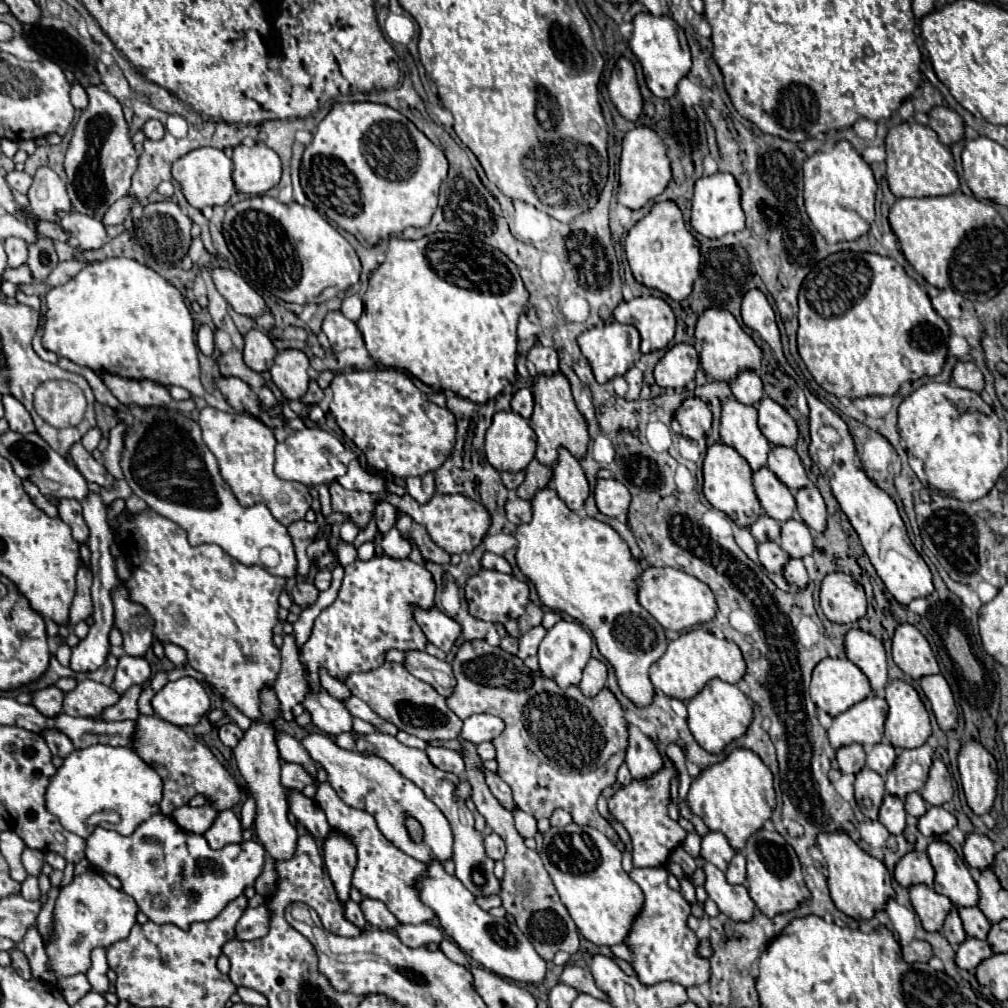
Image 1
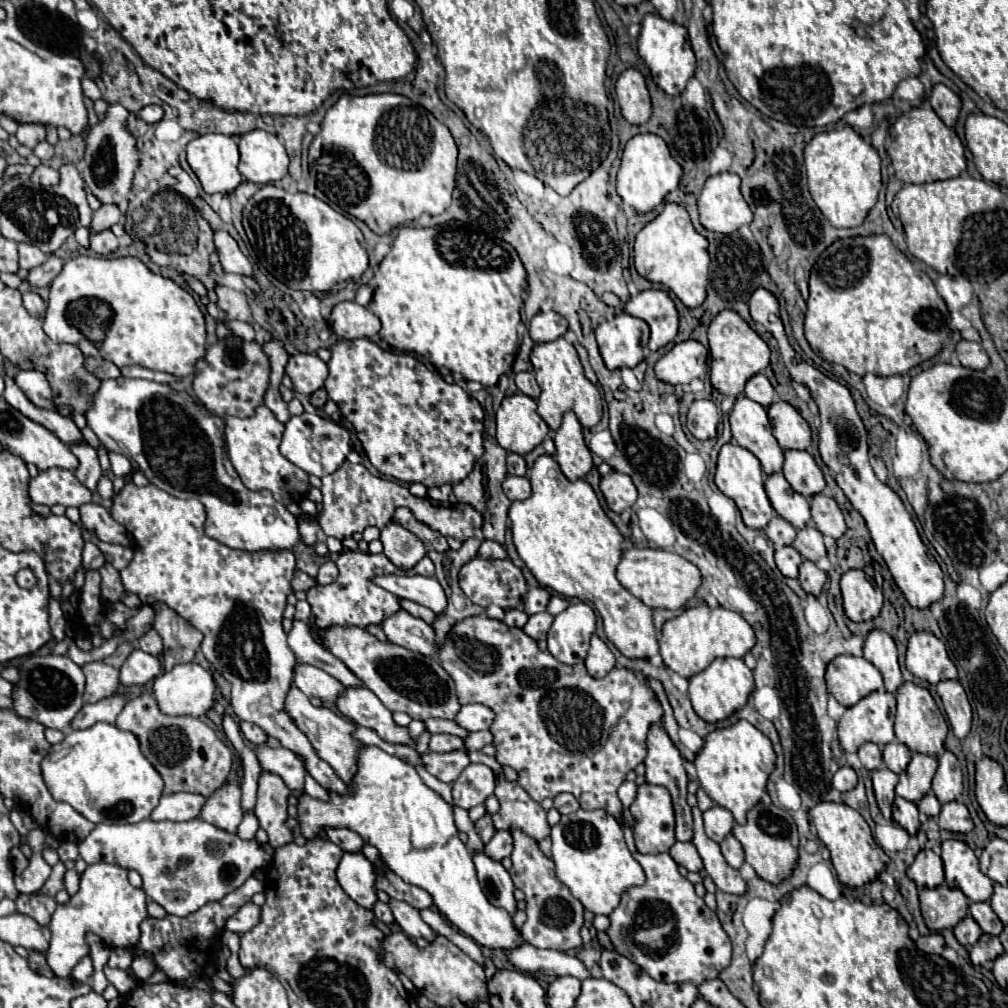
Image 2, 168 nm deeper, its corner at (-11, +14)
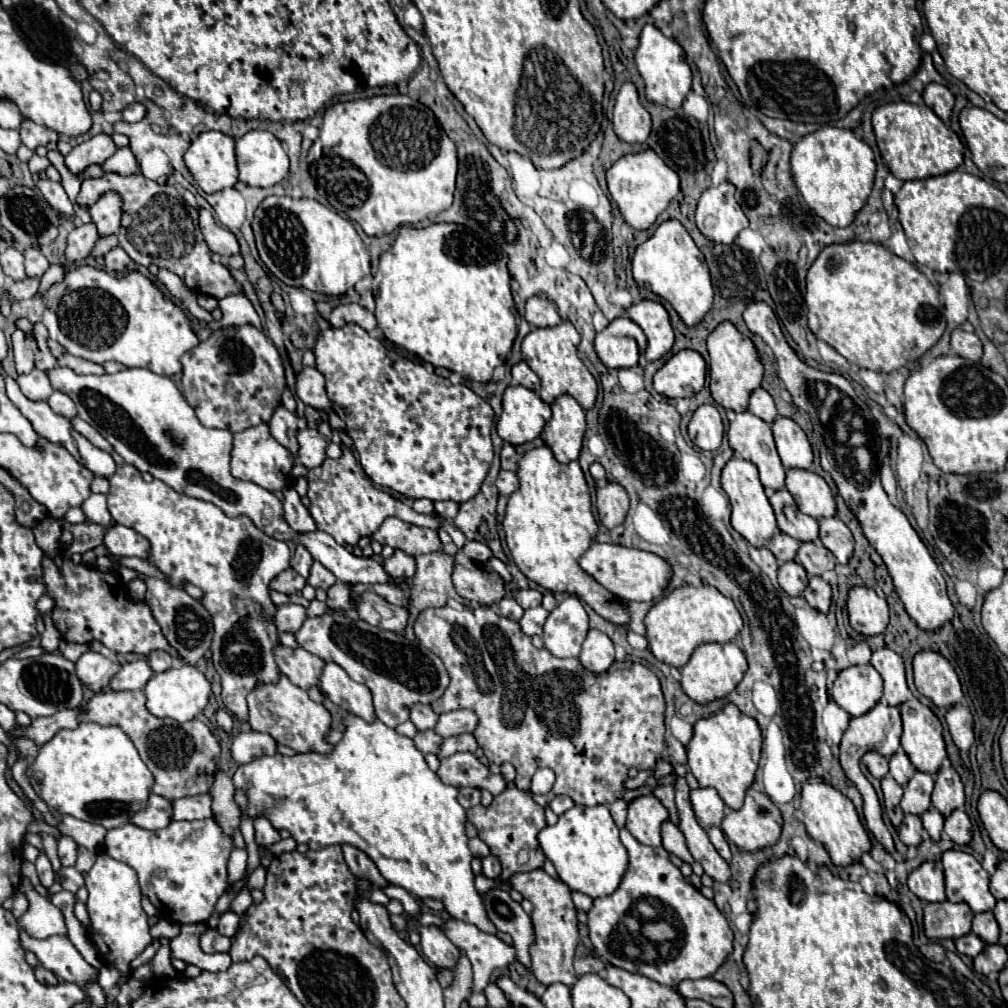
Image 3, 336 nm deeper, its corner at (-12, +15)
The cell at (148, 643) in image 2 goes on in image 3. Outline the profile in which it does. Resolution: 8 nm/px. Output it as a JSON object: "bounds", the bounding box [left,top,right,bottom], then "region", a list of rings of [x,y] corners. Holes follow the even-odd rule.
{"bounds":[149,651,173,673],"region":[[[153,651],[153,653],[149,655],[149,665],[151,665],[151,669],[153,669],[155,673],[163,673],[163,671],[171,669],[173,657],[171,657],[169,653],[165,653],[165,651]]]}

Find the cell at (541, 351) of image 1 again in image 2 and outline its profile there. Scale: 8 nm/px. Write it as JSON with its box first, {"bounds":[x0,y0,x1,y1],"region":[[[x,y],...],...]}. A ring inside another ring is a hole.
{"bounds":[530,312,568,344],"region":[[[540,312],[530,322],[530,336],[536,344],[558,340],[566,334],[568,322],[556,312]]]}

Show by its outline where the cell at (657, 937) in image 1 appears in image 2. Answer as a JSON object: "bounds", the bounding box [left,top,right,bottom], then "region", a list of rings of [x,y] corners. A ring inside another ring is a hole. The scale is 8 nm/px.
{"bounds":[608,854,732,984],"region":[[[634,854],[638,864],[646,872],[646,882],[642,886],[630,888],[624,896],[620,906],[608,916],[610,930],[608,936],[616,948],[616,952],[628,956],[636,962],[644,972],[648,972],[654,980],[660,982],[696,982],[702,984],[706,980],[718,978],[718,974],[730,964],[732,944],[728,936],[722,934],[722,926],[716,914],[704,904],[702,898],[696,896],[694,886],[688,878],[678,872],[678,864],[670,854]]]}

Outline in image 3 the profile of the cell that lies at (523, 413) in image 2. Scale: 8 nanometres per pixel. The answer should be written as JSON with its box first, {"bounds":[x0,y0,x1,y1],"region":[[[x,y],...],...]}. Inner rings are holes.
{"bounds":[497,387,551,445],"region":[[[507,387],[503,393],[503,413],[497,433],[511,445],[523,445],[537,439],[551,419],[551,407],[527,387]]]}

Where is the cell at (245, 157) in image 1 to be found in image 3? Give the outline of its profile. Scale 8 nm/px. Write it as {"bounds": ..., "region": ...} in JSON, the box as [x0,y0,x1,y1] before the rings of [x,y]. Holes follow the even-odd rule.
{"bounds":[237,129,289,187],"region":[[[255,129],[237,139],[239,181],[251,187],[273,187],[289,173],[289,157],[269,131]]]}

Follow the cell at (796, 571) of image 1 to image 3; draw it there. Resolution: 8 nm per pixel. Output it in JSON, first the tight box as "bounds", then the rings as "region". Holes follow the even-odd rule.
{"bounds":[803,577,831,613],"region":[[[809,577],[809,585],[807,585],[803,597],[807,599],[807,603],[813,609],[817,609],[821,613],[827,613],[831,607],[831,587],[821,577]]]}

